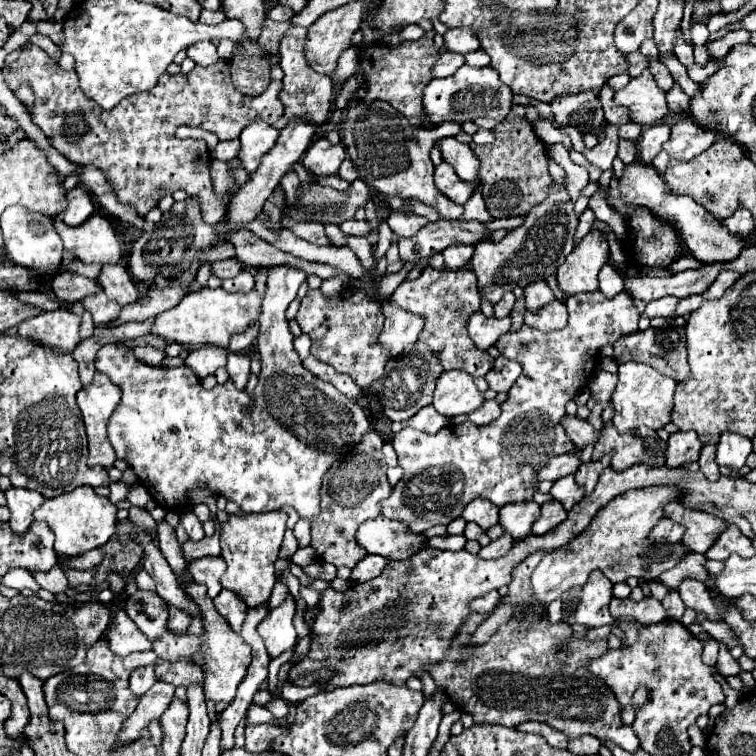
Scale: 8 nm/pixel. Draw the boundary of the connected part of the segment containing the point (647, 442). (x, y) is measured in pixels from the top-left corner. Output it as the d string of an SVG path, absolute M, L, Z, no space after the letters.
M607 425L601 431L601 445L595 445L595 449L607 449L607 453L611 455L611 469L617 471L629 469L633 465L665 465L665 443L657 437L655 431L647 427L633 429L621 435L617 433L617 429L613 429L613 425Z

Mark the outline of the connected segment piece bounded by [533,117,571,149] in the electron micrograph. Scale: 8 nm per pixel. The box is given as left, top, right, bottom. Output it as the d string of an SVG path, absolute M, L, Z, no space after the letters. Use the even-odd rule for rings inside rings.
M547 117L533 121L533 129L535 129L535 133L537 133L545 143L563 143L567 149L571 147L569 135L561 133L561 129L555 127Z

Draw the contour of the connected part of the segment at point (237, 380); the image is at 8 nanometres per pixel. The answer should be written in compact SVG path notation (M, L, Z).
M229 353L227 357L227 371L231 381L237 385L237 389L245 389L247 379L249 379L249 357L239 355L239 353Z

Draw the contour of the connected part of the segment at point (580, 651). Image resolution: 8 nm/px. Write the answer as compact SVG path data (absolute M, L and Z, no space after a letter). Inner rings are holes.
M471 613L455 633L455 641L449 647L445 661L429 669L429 675L435 679L435 683L445 685L449 699L461 711L471 713L475 723L499 723L515 727L523 721L541 721L567 733L569 737L589 733L599 739L611 739L629 753L639 751L637 735L631 727L621 723L621 709L613 697L613 691L609 691L607 685L589 675L589 671L583 667L585 661L599 657L605 653L605 649L609 649L605 639L571 639L569 625L549 625L543 617L541 625L529 629L525 637L509 641L509 623L505 623L485 645L481 645L481 649L477 649L477 653L473 653L473 657L469 657L469 665L453 669L453 665L449 665L449 657L453 657L453 653L457 653L457 645L461 645L461 641L473 633L473 625L477 625L477 621L487 615L489 613ZM563 641L569 641L563 649L571 655L565 665L557 665L557 661L553 661L553 653L559 651L557 647ZM449 673L453 673L453 677L449 677Z

